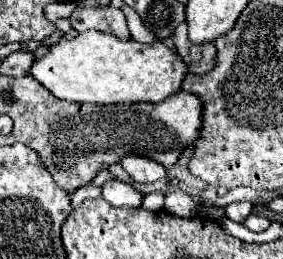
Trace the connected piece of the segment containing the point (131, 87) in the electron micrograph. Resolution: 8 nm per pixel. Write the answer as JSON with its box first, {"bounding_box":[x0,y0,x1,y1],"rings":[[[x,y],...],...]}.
{"bounding_box":[30,30,188,104],"rings":[[[88,30],[72,40],[60,40],[52,50],[36,60],[30,74],[56,98],[86,104],[122,102],[162,102],[176,94],[188,74],[188,64],[160,40],[142,44],[134,38],[120,40],[112,34]]]}

